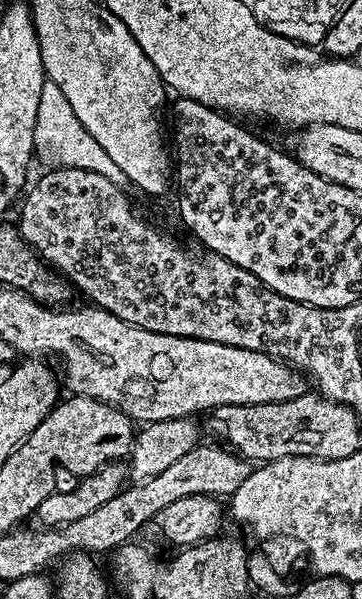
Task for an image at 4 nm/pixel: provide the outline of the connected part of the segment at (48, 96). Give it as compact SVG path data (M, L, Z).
M49 80L41 87L41 103L37 107L33 143L35 157L48 161L48 166L93 171L97 175L105 175L105 179L117 186L128 184L125 171L121 171L121 167L117 167L117 163L113 163L113 159L109 159L109 154L101 148L101 143L97 143L97 139L93 139L93 135L89 135L89 131L81 127L81 119L77 119L77 114L73 111L69 99L65 99L61 87Z

